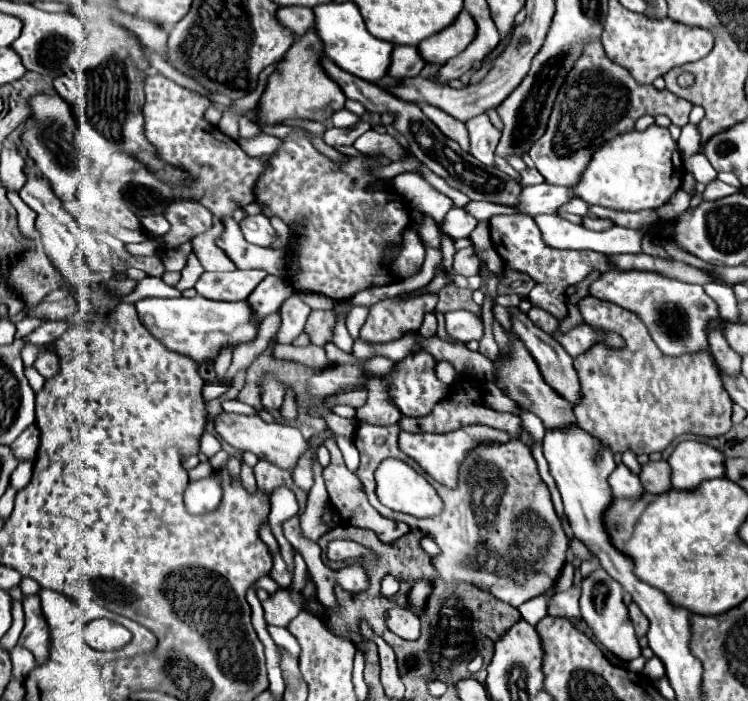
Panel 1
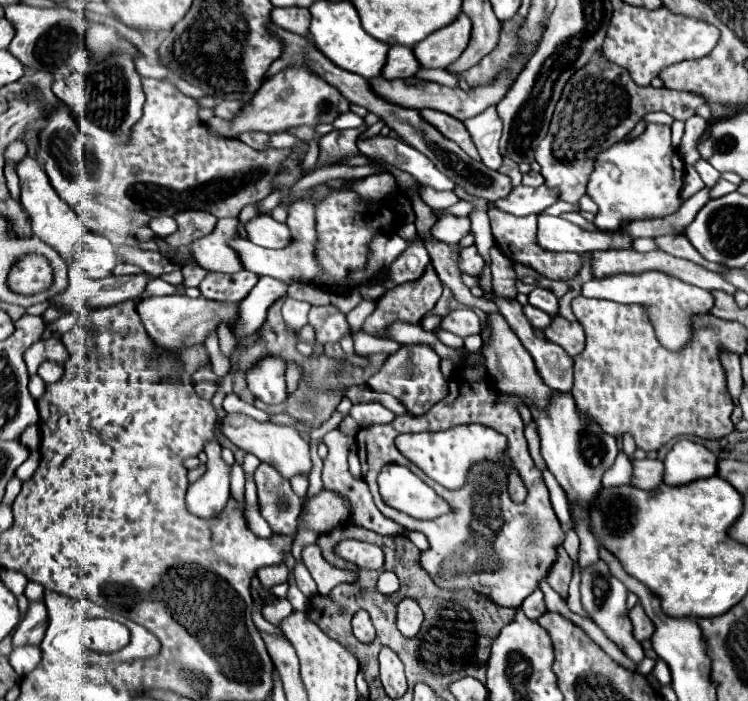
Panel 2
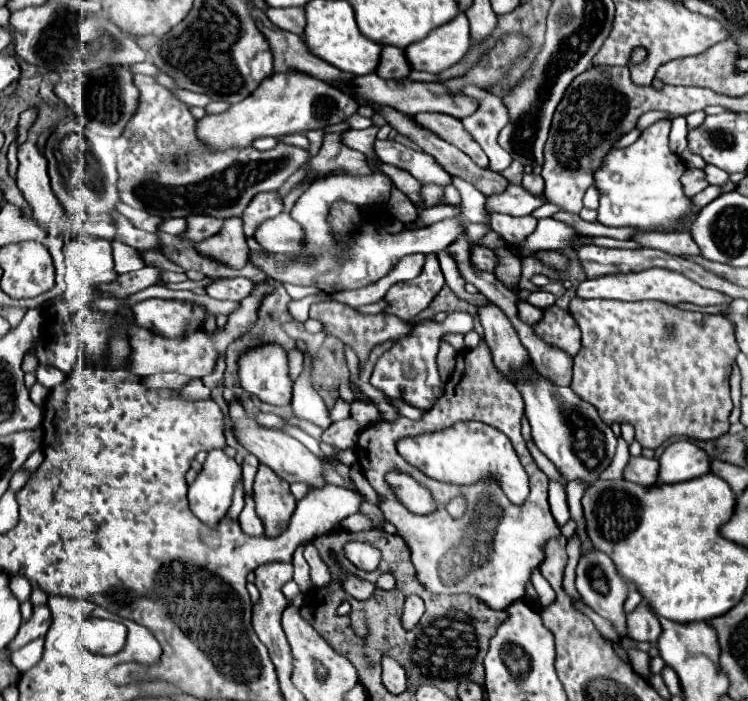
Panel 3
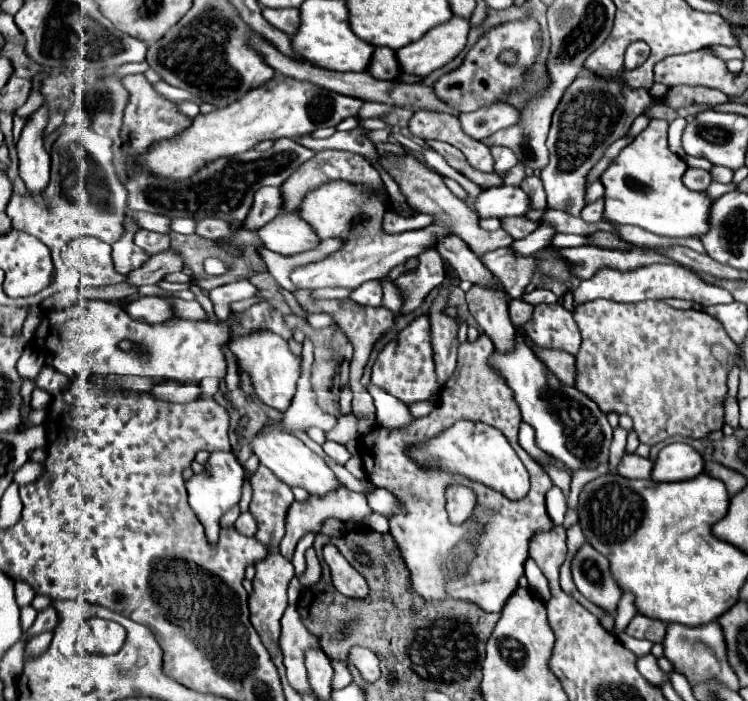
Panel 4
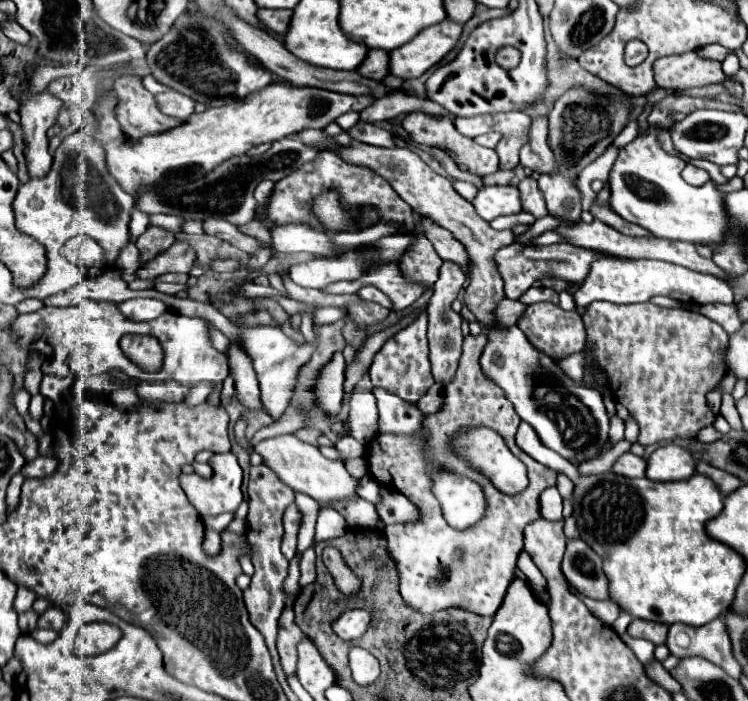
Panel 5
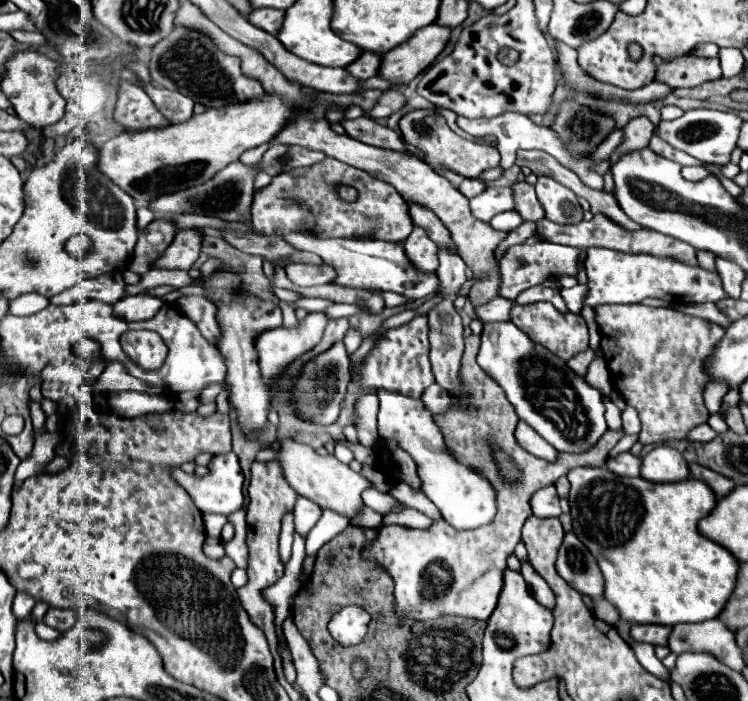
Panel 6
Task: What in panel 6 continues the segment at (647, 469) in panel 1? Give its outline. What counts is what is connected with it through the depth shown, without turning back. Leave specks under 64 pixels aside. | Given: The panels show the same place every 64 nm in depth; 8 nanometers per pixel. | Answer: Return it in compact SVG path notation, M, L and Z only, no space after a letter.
M622 452L616 458L610 458L606 462L606 466L620 476L640 476L642 460L638 456L634 456L632 452Z

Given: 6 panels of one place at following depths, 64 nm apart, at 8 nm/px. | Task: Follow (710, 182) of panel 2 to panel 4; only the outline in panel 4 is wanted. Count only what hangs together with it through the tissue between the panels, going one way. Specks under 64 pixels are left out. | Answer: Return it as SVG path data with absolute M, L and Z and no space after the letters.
M712 166L712 170L710 170L710 176L712 176L712 180L716 180L716 182L722 182L722 184L728 184L728 182L732 182L732 170L728 170L728 168L720 168L720 166Z

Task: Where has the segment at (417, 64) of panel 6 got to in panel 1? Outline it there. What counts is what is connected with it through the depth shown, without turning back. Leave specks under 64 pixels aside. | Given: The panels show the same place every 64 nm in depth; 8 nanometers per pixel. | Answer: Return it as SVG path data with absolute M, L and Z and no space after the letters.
M460 12L456 18L456 24L452 28L446 28L444 32L438 32L436 36L430 36L420 44L420 54L428 64L446 64L450 58L458 56L466 50L466 46L476 36L476 22L470 16L470 12Z

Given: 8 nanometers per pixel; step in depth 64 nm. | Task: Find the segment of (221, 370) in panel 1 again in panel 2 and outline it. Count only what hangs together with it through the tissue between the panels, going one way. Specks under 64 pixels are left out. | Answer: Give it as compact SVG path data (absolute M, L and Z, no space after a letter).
M220 324L220 326L218 326L217 334L221 352L227 358L230 358L234 348L236 347L236 341L233 338L230 329L226 324Z

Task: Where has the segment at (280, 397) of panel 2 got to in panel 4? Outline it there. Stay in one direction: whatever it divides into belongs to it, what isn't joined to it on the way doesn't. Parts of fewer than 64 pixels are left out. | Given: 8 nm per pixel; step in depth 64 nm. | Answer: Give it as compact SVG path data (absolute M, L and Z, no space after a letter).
M260 330L260 332L252 332L252 334L244 336L244 338L232 340L230 350L236 356L240 372L246 374L252 380L254 394L264 404L268 404L268 406L272 406L276 410L286 410L290 406L290 402L292 402L294 392L296 392L296 380L300 376L300 362L302 362L302 358L296 358L288 350L286 340L282 340L274 332Z

